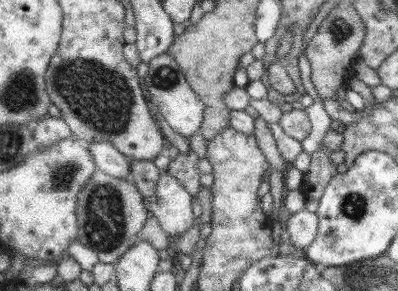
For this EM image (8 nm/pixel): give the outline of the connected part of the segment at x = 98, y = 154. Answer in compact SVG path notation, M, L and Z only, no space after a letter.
M108 141L91 142L87 143L86 148L91 152L100 172L107 173L110 177L127 179L130 170L128 157L112 143Z

